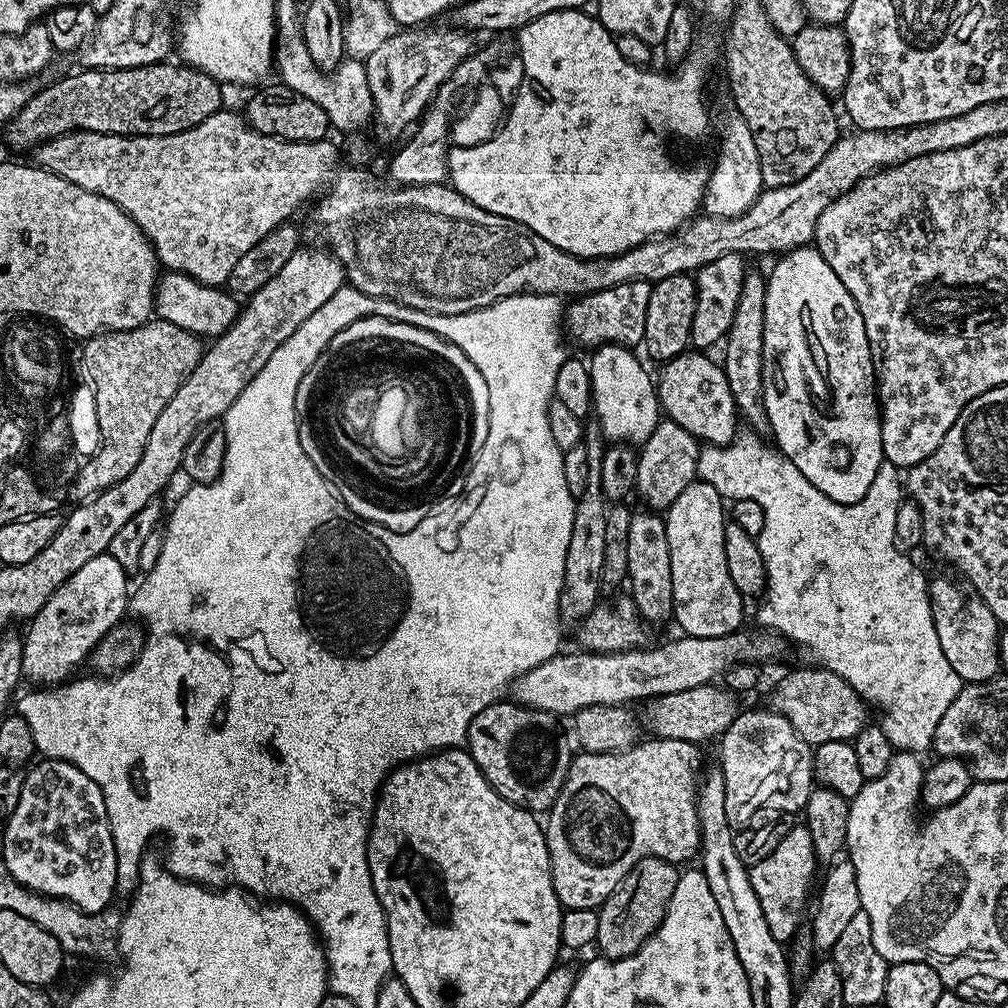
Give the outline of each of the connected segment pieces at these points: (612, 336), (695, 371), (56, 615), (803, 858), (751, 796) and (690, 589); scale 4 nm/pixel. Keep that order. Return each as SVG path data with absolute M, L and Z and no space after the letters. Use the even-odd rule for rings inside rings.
M635 280L619 284L606 290L589 292L587 296L573 299L567 305L562 320L568 323L568 332L588 350L595 350L601 344L620 344L635 349L644 339L646 330L646 302L650 302L652 284L647 280Z
M689 350L672 360L663 361L659 368L660 377L657 375L654 383L661 413L695 436L697 441L712 446L731 444L738 432L732 425L732 415L735 417L738 409L723 367L717 361L715 364L703 351Z
M112 556L90 558L90 562L75 572L27 625L28 636L23 637L23 675L60 682L75 664L83 660L85 663L103 636L125 619L124 611L127 613L130 608L128 580L129 573L124 572Z
M793 827L778 842L778 850L762 862L751 865L748 873L754 886L754 894L758 894L758 902L762 902L762 914L766 914L766 922L770 926L770 934L781 942L788 942L797 935L796 927L800 924L800 915L804 912L804 903L808 900L808 887L812 884L812 875L816 872L818 861L814 842L810 838L807 827Z
M765 710L765 712L741 711L734 718L734 722L719 737L720 760L719 768L724 772L724 789L726 790L726 818L734 826L748 826L757 819L759 812L764 814L788 814L784 812L799 813L804 803L810 798L814 787L812 775L813 749L805 740L776 712Z
M697 479L666 509L664 525L666 542L670 542L670 574L674 574L674 606L672 616L680 623L680 632L698 638L718 638L731 632L741 631L744 620L745 597L740 595L730 570L726 570L726 546L724 525L726 523L726 501L706 481Z

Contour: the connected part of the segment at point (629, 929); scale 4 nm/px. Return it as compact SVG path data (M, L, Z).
M659 856L642 858L630 870L630 874L626 874L624 881L598 909L600 917L595 947L603 959L621 960L632 956L660 929L679 877L677 865L671 860L661 860Z

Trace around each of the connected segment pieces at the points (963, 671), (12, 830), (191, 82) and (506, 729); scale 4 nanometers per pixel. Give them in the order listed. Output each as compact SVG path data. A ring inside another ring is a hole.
M935 579L928 586L928 597L932 600L934 630L938 630L942 654L946 654L946 662L954 666L954 674L958 674L958 678L964 684L981 684L987 680L995 680L1002 672L1000 667L1002 625L994 618L986 602L979 598L968 600L969 593L961 588L955 588L944 580Z
M44 758L39 761L29 771L25 771L24 781L22 782L22 790L18 799L18 806L14 812L10 814L4 828L4 856L2 862L8 867L8 872L14 877L17 884L27 886L42 896L55 896L58 900L66 900L70 904L75 904L77 908L81 908L83 912L92 914L97 910L104 910L108 902L112 898L112 891L118 888L116 878L116 851L114 850L114 838L110 830L110 822L106 814L106 802L102 798L102 790L90 778L86 778L86 774L82 774L82 770L78 770L69 760L57 760L55 758Z
M179 63L147 64L137 68L114 68L111 70L83 70L73 76L64 76L48 84L40 93L29 95L18 115L3 125L4 140L12 148L35 150L49 140L56 140L68 132L97 132L111 136L169 136L206 122L213 114L221 111L221 85L205 72L181 66Z
M497 702L486 706L474 718L468 727L466 750L472 755L472 761L480 767L480 775L485 776L497 796L509 800L517 808L526 808L532 814L544 814L551 808L560 793L560 787L568 777L568 767L572 765L574 749L568 745L566 737L560 733L557 717L550 712L537 708L525 708L515 702Z

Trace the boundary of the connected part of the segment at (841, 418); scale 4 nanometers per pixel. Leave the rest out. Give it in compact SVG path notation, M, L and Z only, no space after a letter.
M805 246L802 248L793 248L791 252L783 253L780 260L772 268L772 273L767 273L764 286L764 329L762 330L762 358L764 359L764 386L762 389L762 399L770 436L776 439L775 447L779 449L782 455L814 485L826 498L830 498L839 504L853 504L858 502L870 490L870 482L878 474L880 465L885 463L884 451L882 450L882 426L880 425L880 401L878 399L878 389L876 387L876 371L874 362L870 354L870 342L866 338L866 326L862 322L862 314L846 286L842 286L842 278L830 270L826 258L815 246Z

